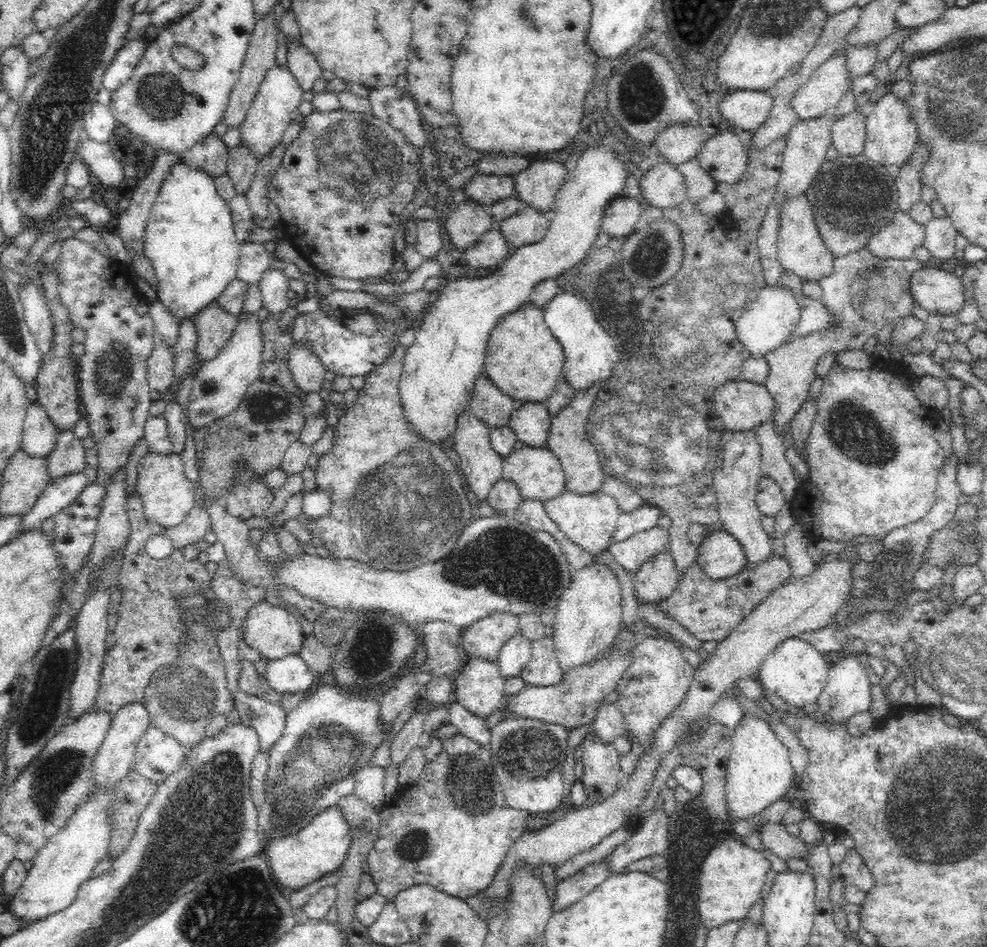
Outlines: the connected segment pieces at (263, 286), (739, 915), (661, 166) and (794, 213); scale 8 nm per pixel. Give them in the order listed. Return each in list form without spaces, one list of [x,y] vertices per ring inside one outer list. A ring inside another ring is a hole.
[[[278,268],[266,270],[256,287],[261,292],[263,306],[272,314],[284,312],[293,304],[287,296],[291,290],[291,279]]]
[[[732,836],[720,840],[699,868],[698,914],[701,924],[711,929],[730,919],[742,921],[761,897],[762,887],[772,870],[770,860],[764,857],[762,851],[751,848],[742,839]]]
[[[661,160],[652,167],[646,167],[640,178],[640,185],[643,197],[646,198],[649,205],[661,209],[674,208],[686,200],[686,179],[679,167],[670,163],[668,160]]]
[[[806,191],[786,197],[778,206],[779,231],[777,258],[784,270],[794,272],[802,281],[818,281],[832,275],[835,257],[820,236]]]

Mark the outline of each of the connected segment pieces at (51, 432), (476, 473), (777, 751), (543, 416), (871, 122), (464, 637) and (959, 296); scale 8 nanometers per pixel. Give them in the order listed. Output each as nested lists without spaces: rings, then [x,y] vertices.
[[[40,400],[29,402],[24,420],[22,449],[32,455],[46,457],[56,440],[58,427],[52,423]]]
[[[469,408],[462,410],[456,418],[455,429],[453,432],[453,453],[459,455],[461,459],[462,474],[467,481],[468,488],[474,491],[478,498],[486,498],[494,483],[502,477],[503,457],[500,456],[492,447],[490,442],[490,430],[488,424],[484,423]]]
[[[746,713],[732,731],[725,789],[727,809],[735,818],[751,820],[778,798],[795,791],[797,779],[793,775],[788,750],[766,717]]]
[[[546,401],[521,402],[512,412],[509,425],[524,444],[540,447],[548,440],[552,417]]]
[[[888,92],[872,103],[866,114],[866,136],[861,154],[884,166],[896,164],[900,168],[919,144],[916,125],[913,124],[913,120],[909,117],[908,109],[905,107],[905,99],[896,98]]]
[[[494,611],[491,615],[479,618],[475,623],[465,627],[461,633],[460,649],[463,656],[475,657],[480,655],[484,659],[497,660],[500,649],[520,631],[519,616],[510,611]]]
[[[925,267],[920,270],[911,279],[910,293],[917,306],[940,315],[956,315],[966,300],[961,278],[947,268],[939,270]]]

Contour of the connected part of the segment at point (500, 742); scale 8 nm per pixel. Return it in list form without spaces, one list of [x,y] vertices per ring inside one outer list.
[[[508,716],[491,728],[491,753],[493,775],[498,780],[509,808],[527,811],[529,814],[550,813],[560,806],[564,796],[564,762],[568,752],[567,728],[543,720]]]

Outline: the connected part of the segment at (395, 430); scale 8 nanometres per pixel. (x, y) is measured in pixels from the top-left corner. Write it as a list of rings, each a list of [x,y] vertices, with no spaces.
[[[398,343],[396,348],[387,354],[387,357],[383,360],[383,363],[376,365],[370,372],[367,372],[363,377],[365,378],[364,386],[359,390],[358,398],[356,402],[344,412],[344,416],[340,416],[337,419],[337,424],[333,428],[333,443],[332,447],[322,455],[319,456],[319,461],[315,468],[316,488],[324,491],[330,495],[332,499],[332,506],[330,512],[319,519],[309,519],[304,513],[302,513],[297,519],[302,522],[304,529],[300,529],[301,533],[305,535],[317,536],[321,540],[321,544],[324,548],[330,552],[334,559],[352,559],[366,563],[370,568],[376,570],[394,570],[394,571],[408,571],[416,566],[420,566],[426,563],[436,562],[438,559],[442,559],[448,555],[455,548],[456,542],[458,542],[460,533],[464,530],[464,527],[472,520],[472,506],[468,499],[468,493],[464,489],[462,483],[462,477],[460,472],[456,470],[452,461],[450,461],[450,453],[428,440],[424,440],[422,435],[418,435],[412,427],[410,427],[410,421],[408,421],[407,413],[405,412],[403,402],[400,397],[400,376],[403,368],[403,359],[407,353],[406,346]]]

